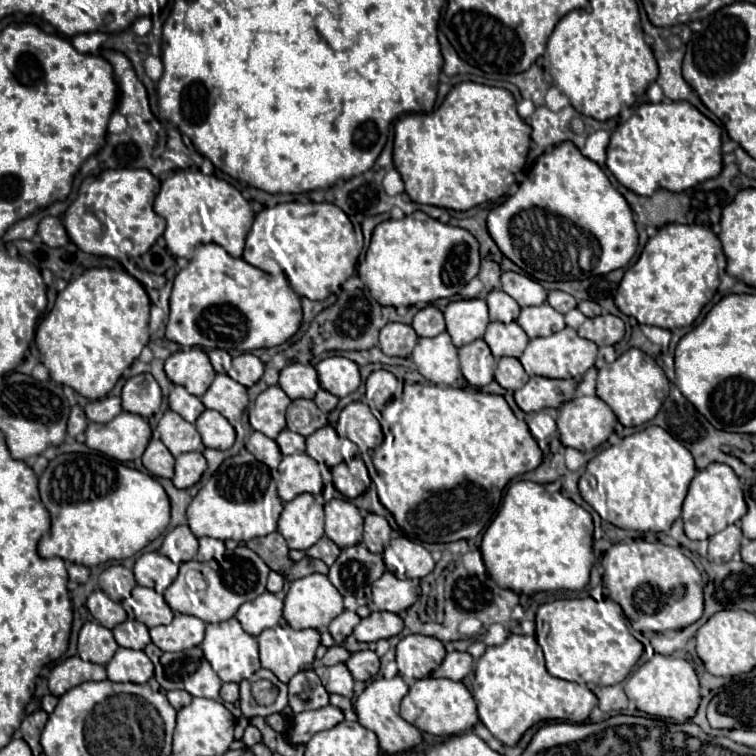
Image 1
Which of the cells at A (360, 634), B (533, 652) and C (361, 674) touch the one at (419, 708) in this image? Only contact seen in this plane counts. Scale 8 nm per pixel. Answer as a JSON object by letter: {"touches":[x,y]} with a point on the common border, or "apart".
{"A":"apart","B":{"touches":[475,702]},"C":"apart"}

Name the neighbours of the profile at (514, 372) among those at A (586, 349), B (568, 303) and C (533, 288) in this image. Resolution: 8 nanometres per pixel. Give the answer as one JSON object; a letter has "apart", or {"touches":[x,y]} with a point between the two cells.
{"A":{"touches":[523,367]},"B":"apart","C":"apart"}

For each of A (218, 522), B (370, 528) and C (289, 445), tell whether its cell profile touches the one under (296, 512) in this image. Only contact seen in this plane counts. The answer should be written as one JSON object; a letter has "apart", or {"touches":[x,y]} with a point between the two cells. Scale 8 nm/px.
{"A":{"touches":[279,516]},"B":"apart","C":"apart"}

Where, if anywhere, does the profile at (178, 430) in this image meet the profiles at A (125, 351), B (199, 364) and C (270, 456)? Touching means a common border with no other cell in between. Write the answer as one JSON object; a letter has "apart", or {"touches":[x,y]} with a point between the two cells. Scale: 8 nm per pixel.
{"A":"apart","B":"apart","C":"apart"}

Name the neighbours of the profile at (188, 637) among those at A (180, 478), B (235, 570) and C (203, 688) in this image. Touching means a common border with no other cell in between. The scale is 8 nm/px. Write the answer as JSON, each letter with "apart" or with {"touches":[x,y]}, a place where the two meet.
{"A":"apart","B":{"touches":[192,615]},"C":{"touches":[182,649]}}

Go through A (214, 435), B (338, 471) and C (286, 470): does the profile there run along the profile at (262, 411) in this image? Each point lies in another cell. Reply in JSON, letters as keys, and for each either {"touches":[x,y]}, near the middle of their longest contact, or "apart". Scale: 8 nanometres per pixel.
{"A":"apart","B":"apart","C":"apart"}

